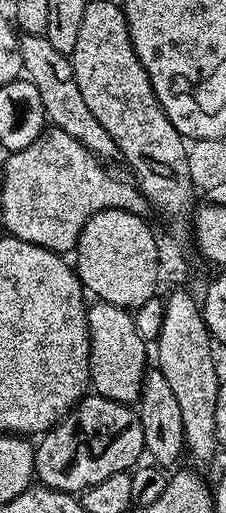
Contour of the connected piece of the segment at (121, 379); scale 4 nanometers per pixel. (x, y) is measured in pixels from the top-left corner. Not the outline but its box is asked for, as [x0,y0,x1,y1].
[88,299,150,405]

